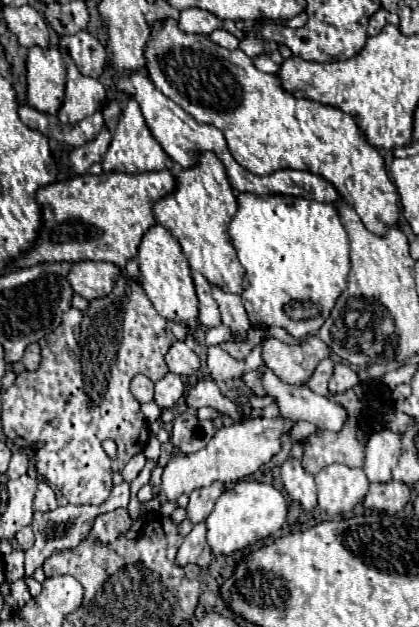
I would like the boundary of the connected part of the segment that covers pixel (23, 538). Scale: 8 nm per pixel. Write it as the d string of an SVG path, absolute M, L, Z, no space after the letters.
M30 526L22 528L22 530L16 534L16 542L20 544L20 548L22 548L22 550L32 548L32 544L34 544L34 534L32 534L32 528L30 528Z

